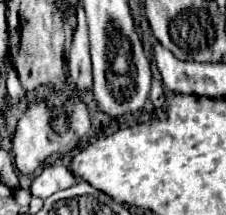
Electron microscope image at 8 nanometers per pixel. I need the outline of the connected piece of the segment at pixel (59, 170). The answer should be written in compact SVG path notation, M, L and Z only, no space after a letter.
M51 165L45 167L41 171L41 175L35 177L33 185L31 185L31 195L39 197L39 199L47 199L49 195L61 191L61 189L69 189L77 185L77 177L73 175L73 171L65 165Z

